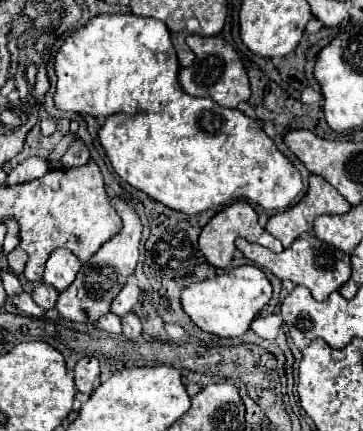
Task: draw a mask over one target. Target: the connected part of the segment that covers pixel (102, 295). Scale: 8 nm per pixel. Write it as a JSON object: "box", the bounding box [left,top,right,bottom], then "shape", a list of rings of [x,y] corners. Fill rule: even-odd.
{"box":[55,199,141,325],"shape":[[[111,199],[111,203],[117,209],[119,217],[123,219],[123,229],[119,235],[109,239],[105,245],[101,245],[101,249],[91,257],[91,261],[82,264],[75,281],[59,295],[55,309],[67,321],[95,325],[103,315],[107,315],[111,311],[111,301],[115,301],[115,297],[119,295],[119,289],[123,289],[129,275],[133,275],[133,271],[137,267],[141,221],[139,221],[137,213],[123,199]]]}

